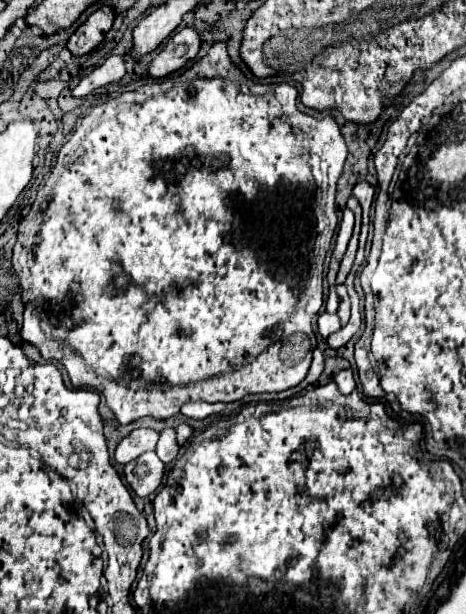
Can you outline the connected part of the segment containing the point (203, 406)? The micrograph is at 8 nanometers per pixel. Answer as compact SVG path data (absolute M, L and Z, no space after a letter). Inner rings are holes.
M197 400L197 402L183 404L181 414L187 416L187 418L193 418L193 420L201 420L201 418L207 418L209 414L213 414L213 412L223 412L225 408L227 408L227 404L211 404L211 402Z

